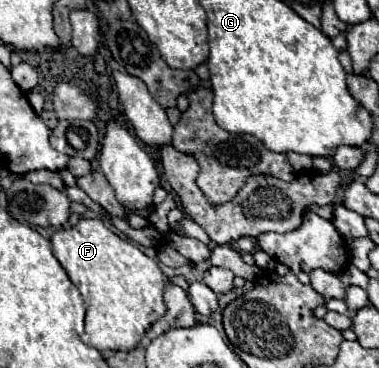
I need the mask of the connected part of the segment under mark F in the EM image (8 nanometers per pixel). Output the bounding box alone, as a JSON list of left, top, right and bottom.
[52,218,166,352]

